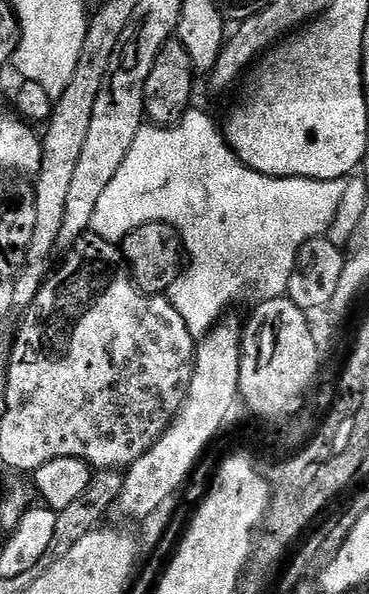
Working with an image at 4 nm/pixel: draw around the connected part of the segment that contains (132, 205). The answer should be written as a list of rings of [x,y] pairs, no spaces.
[[[190,107],[189,111],[185,112],[183,118],[178,120],[176,124],[158,126],[149,122],[141,127],[139,134],[135,134],[135,142],[131,142],[131,150],[127,150],[127,158],[123,158],[123,166],[119,166],[119,174],[115,174],[115,178],[111,178],[111,183],[107,185],[107,191],[99,198],[99,203],[95,205],[95,214],[91,218],[91,232],[116,245],[120,245],[127,234],[131,234],[136,228],[144,224],[169,224],[181,235],[181,243],[184,244],[187,253],[187,267],[182,271],[180,278],[169,287],[167,295],[169,301],[175,306],[175,310],[179,310],[183,322],[187,322],[187,330],[191,330],[194,338],[207,335],[216,326],[218,320],[232,309],[229,307],[248,288],[253,292],[258,292],[258,297],[261,300],[282,299],[289,290],[291,270],[295,270],[297,252],[307,241],[314,240],[317,236],[325,236],[328,233],[328,228],[332,226],[333,219],[336,218],[337,211],[340,210],[341,203],[344,202],[345,195],[349,192],[350,183],[348,179],[311,180],[307,177],[273,177],[257,173],[248,168],[229,148],[229,144],[225,140],[225,133],[219,124],[216,124],[203,109],[197,107]]]

